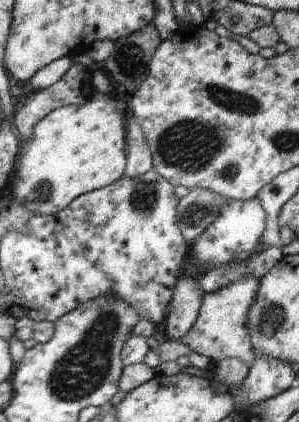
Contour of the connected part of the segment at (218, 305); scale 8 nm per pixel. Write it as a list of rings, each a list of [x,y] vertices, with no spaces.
[[[243,273],[235,284],[229,284],[215,292],[204,293],[197,322],[191,328],[191,332],[178,342],[189,346],[193,352],[207,358],[211,364],[223,362],[225,358],[237,358],[250,365],[256,357],[255,346],[251,342],[251,328],[247,326],[247,316],[255,302],[257,290],[259,278],[255,274]]]

